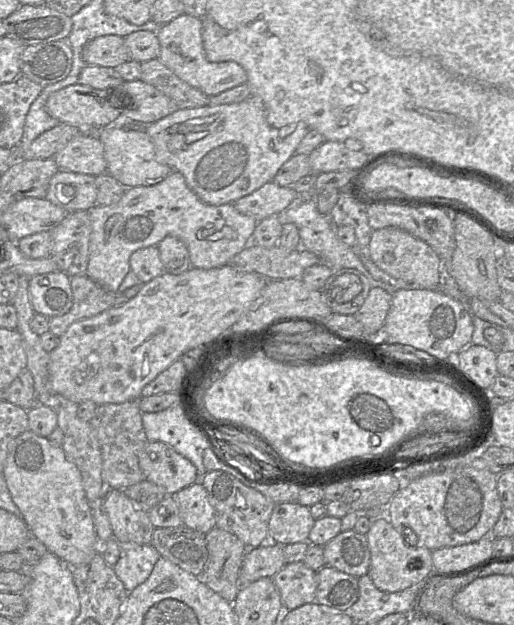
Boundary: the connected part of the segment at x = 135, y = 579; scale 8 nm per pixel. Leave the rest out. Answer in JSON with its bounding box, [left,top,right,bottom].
[113,543,160,593]

